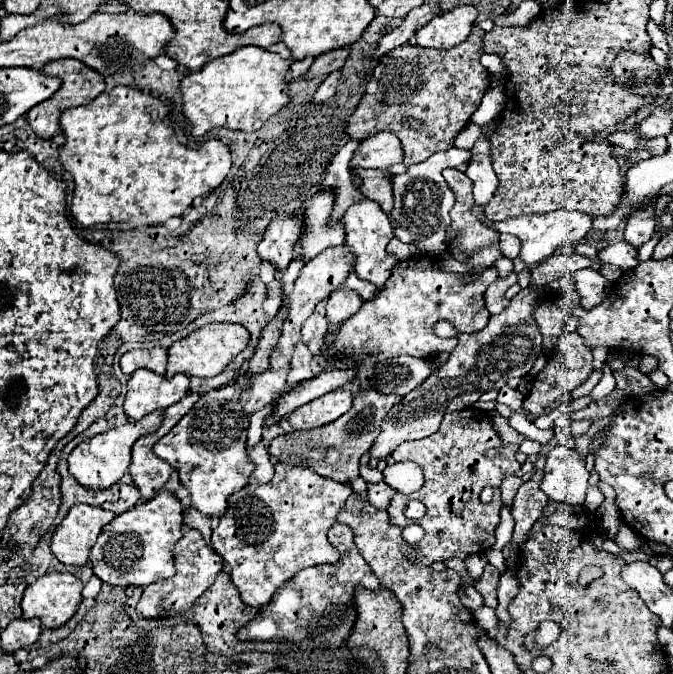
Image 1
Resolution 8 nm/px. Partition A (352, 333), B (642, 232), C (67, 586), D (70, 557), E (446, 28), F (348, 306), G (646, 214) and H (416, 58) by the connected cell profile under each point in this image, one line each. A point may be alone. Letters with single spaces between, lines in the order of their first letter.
A
B G
C
D
E
F
H

